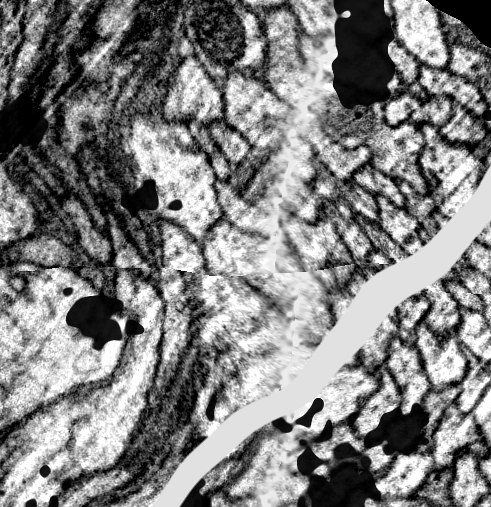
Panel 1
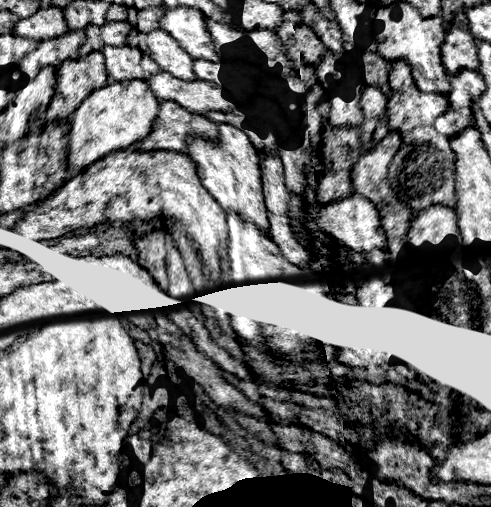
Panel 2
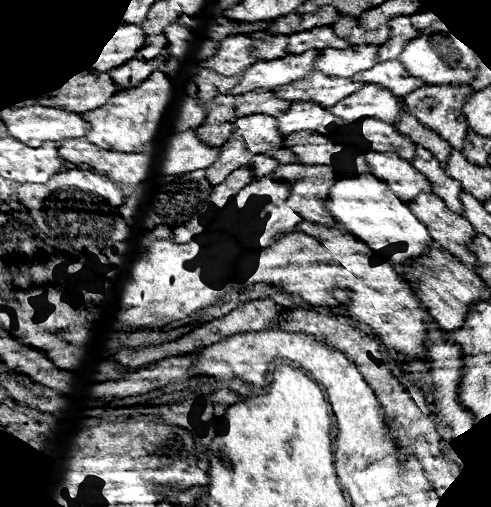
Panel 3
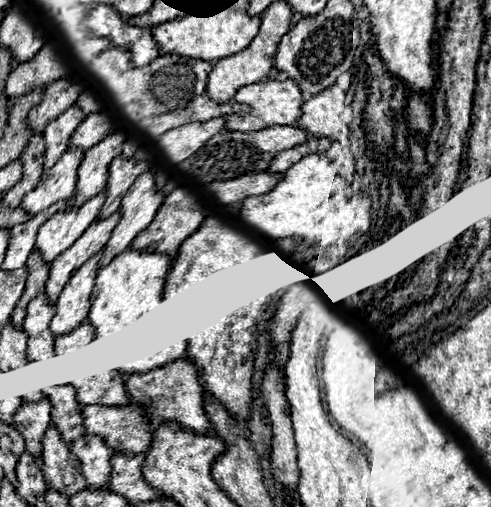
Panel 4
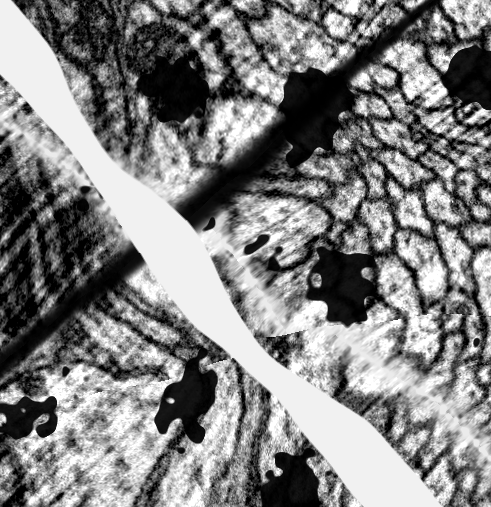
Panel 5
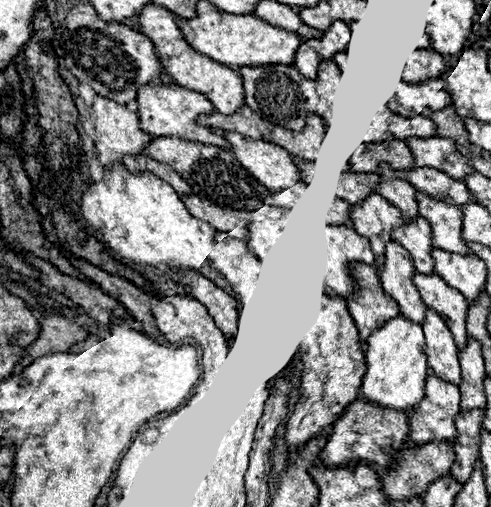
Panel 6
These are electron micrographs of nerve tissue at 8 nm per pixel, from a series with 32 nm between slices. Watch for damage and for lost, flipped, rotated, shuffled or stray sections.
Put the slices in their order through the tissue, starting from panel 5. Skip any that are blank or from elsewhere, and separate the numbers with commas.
5, 3, 2, 6, 4, 1

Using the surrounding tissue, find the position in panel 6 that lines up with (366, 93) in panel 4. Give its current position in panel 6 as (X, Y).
(56, 70)

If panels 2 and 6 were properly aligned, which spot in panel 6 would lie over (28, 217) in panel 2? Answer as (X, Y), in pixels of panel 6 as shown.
(312, 436)

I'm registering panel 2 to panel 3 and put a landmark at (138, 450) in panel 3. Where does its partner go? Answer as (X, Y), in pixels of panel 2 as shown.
(183, 454)

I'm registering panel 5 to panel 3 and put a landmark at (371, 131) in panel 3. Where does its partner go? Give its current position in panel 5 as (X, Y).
(399, 280)

